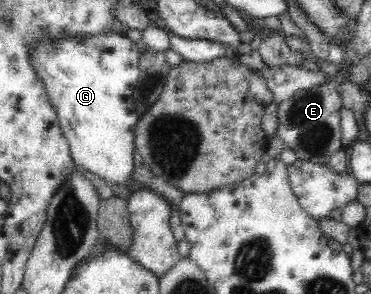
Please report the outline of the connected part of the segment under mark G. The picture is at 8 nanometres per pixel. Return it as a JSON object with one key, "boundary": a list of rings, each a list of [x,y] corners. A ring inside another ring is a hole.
{"boundary":[[[111,33],[100,37],[83,40],[67,38],[57,44],[39,44],[30,52],[30,63],[46,84],[47,94],[58,114],[60,129],[67,139],[75,166],[99,176],[112,188],[129,190],[129,184],[133,181],[134,128],[140,116],[135,106],[134,92],[144,73],[139,68],[139,50],[128,36],[124,38],[119,33]]]}

